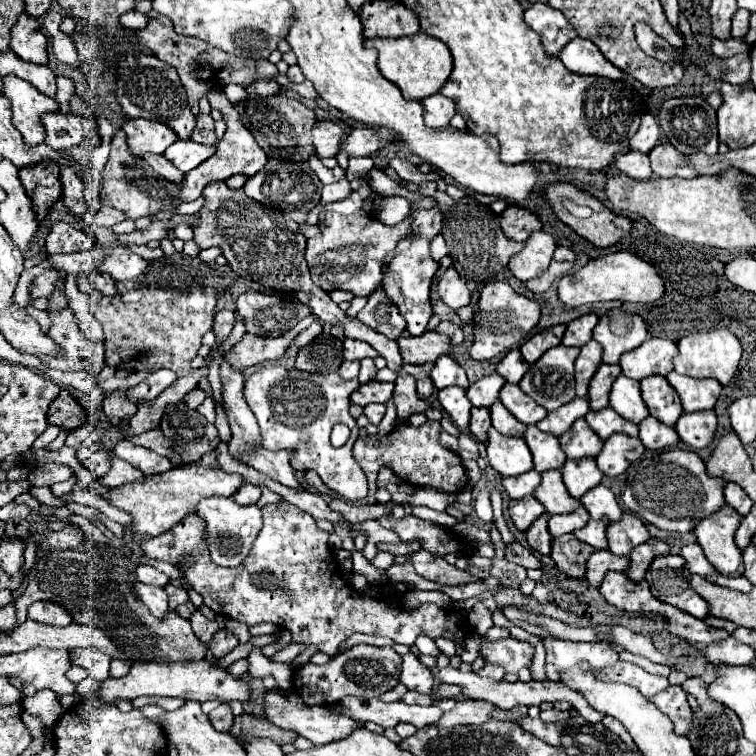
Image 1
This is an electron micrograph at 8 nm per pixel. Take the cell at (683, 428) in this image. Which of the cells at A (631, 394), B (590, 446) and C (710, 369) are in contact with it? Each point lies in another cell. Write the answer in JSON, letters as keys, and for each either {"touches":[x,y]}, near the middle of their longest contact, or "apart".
{"A":"apart","B":"apart","C":"apart"}

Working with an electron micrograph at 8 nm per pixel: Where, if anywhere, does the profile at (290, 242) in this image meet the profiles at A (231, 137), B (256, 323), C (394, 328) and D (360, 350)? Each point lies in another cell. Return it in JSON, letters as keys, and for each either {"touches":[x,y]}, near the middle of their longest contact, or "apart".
{"A":{"touches":[211,183]},"B":{"touches":[284,294]},"C":{"touches":[375,330]},"D":{"touches":[365,342]}}

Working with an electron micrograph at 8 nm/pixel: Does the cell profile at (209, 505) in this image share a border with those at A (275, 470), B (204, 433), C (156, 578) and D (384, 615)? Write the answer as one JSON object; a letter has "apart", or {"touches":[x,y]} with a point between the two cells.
{"A":"apart","B":"apart","C":"apart","D":{"touches":[208,545]}}

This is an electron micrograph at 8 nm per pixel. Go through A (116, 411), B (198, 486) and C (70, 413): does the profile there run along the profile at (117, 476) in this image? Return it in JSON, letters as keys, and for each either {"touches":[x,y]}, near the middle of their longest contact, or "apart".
{"A":"apart","B":{"touches":[128,483]},"C":"apart"}

